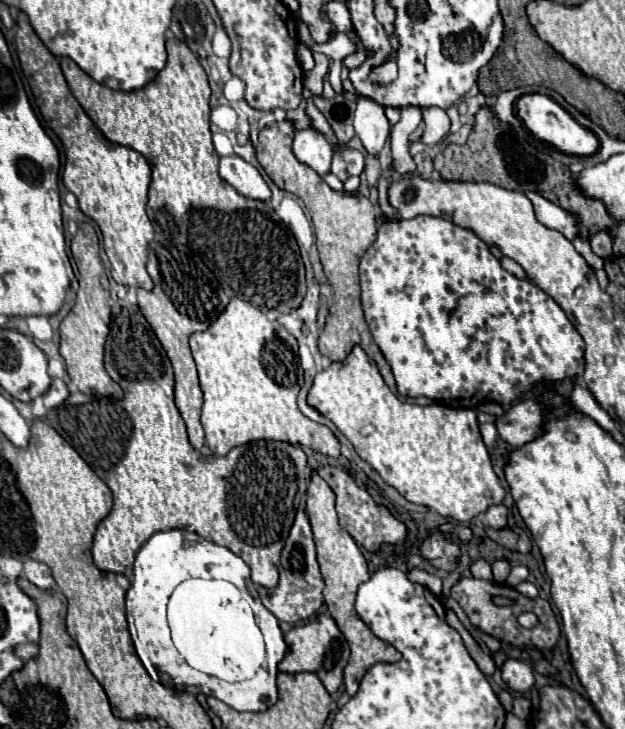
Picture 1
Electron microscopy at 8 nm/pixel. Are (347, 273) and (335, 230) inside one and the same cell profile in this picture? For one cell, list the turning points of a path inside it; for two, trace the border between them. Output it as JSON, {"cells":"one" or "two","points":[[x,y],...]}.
{"cells":"one","points":[[338,249]]}

